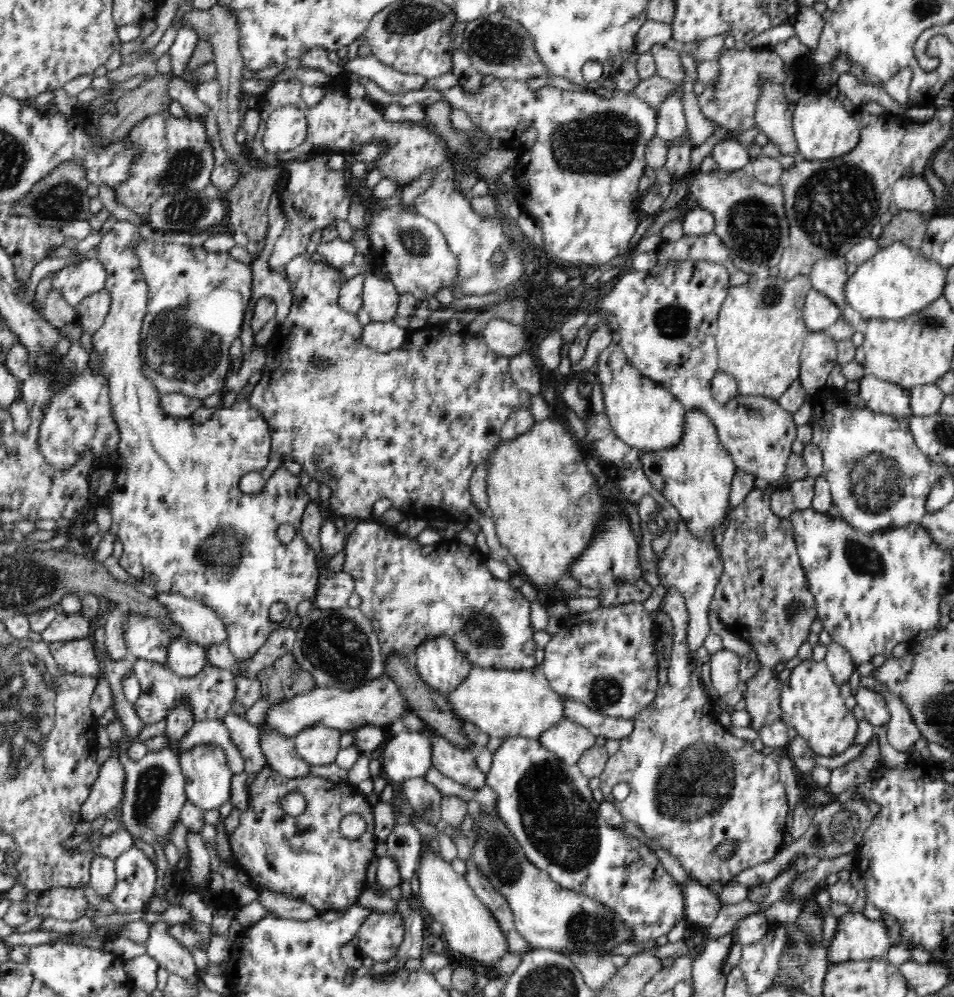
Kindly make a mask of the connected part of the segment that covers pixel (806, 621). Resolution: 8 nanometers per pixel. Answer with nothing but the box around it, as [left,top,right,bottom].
[709,490,816,732]

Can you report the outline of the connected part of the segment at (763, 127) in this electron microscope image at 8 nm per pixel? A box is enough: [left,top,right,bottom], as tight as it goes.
[754,78,800,159]

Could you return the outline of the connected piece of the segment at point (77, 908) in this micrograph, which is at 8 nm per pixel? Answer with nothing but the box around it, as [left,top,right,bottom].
[34,887,88,922]

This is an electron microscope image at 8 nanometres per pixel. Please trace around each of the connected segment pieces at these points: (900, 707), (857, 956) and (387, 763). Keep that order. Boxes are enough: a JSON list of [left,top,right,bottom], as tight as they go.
[[860,675,921,754],[827,912,892,965],[382,730,432,786]]

